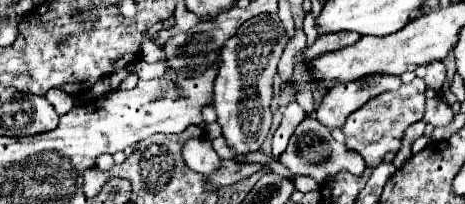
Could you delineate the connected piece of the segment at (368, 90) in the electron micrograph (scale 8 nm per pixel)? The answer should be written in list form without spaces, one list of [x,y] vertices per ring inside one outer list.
[[[370,74],[352,82],[336,82],[316,108],[316,118],[328,128],[342,128],[346,118],[368,100],[398,90],[402,80],[390,74]]]

